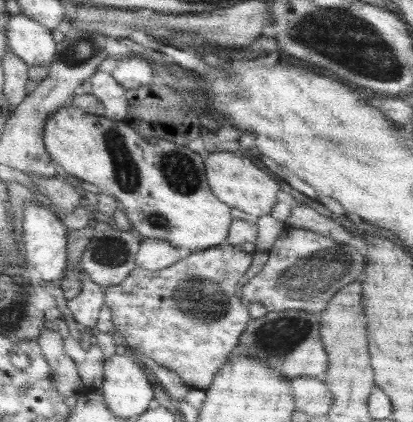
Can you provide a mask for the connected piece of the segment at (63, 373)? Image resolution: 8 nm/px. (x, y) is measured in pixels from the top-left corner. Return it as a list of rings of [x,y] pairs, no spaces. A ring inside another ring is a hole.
[[[44,329],[37,339],[37,343],[51,367],[55,389],[65,397],[71,397],[84,390],[84,383],[79,377],[77,361],[66,351],[65,340],[58,332]]]

